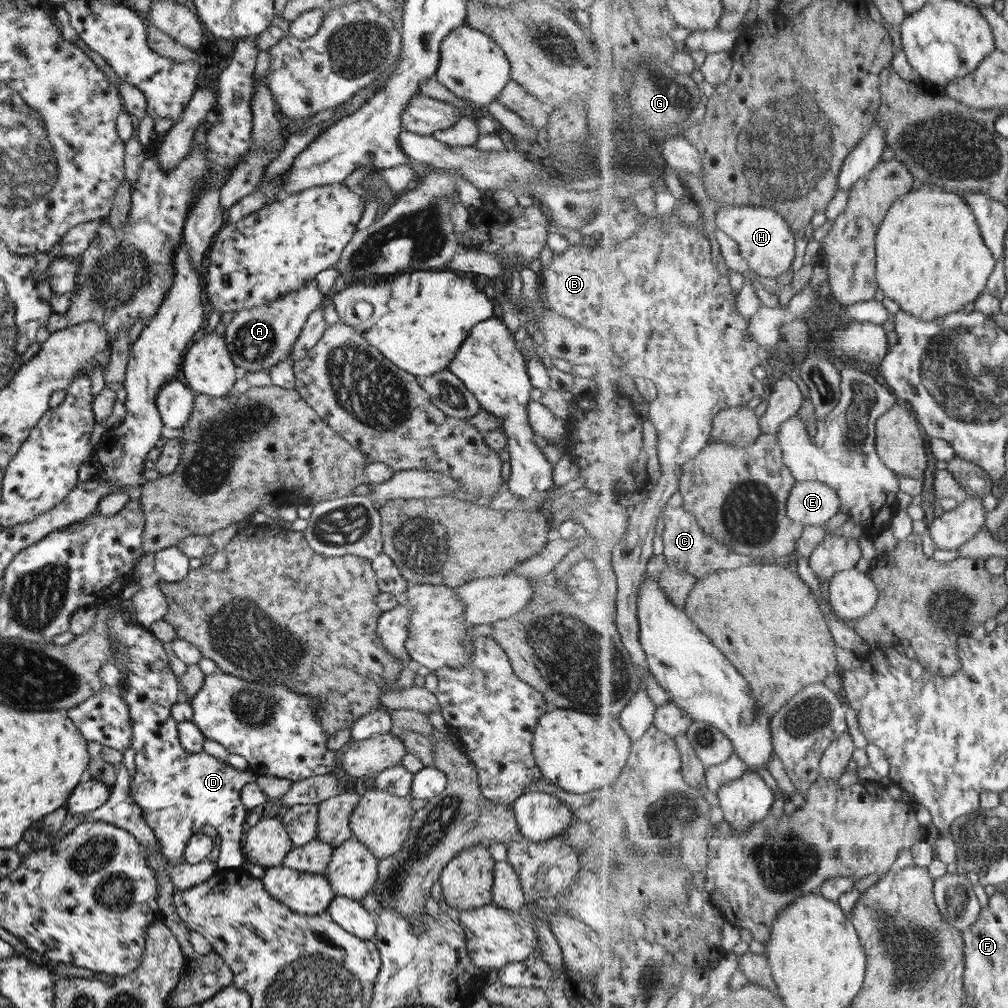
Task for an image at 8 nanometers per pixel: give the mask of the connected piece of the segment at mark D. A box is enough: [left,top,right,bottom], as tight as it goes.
[106,605,255,871]

